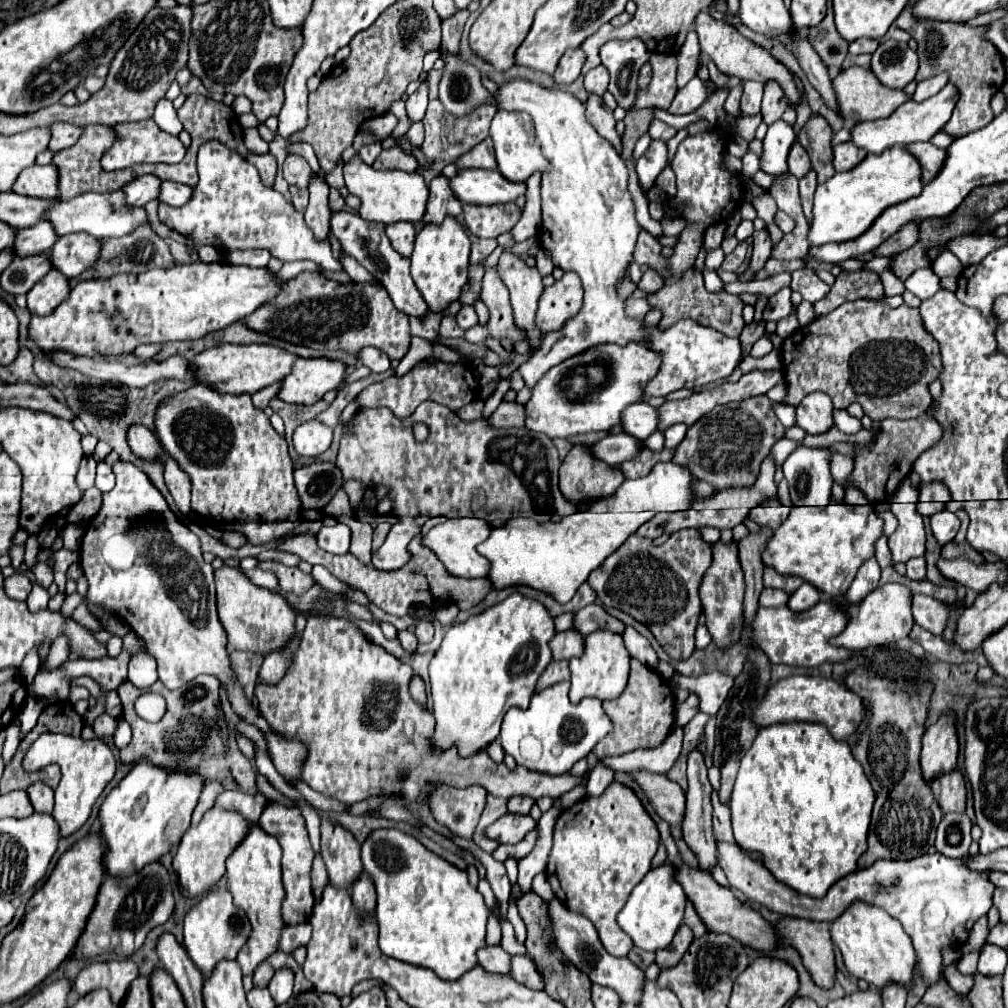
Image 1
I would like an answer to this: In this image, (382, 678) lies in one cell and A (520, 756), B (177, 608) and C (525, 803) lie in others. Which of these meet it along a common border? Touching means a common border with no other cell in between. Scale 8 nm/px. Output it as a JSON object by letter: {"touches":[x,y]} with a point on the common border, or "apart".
{"A":{"touches":[541,771]},"B":{"touches":[286,738]},"C":{"touches":[523,795]}}

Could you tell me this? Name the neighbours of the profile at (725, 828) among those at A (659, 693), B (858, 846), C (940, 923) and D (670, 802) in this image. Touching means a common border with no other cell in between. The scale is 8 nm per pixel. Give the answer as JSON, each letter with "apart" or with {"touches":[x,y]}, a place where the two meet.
{"A":"apart","B":{"touches":[731,825]},"C":{"touches":[728,842]},"D":"apart"}

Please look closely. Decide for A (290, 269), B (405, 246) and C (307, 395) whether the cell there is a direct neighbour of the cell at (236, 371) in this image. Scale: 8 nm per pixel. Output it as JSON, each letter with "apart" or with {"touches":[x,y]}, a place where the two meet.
{"A":"apart","B":"apart","C":{"touches":[291,369]}}

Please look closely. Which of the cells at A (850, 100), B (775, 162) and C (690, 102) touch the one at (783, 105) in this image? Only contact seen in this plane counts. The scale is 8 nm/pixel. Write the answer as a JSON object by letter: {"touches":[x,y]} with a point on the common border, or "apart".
{"A":"apart","B":{"touches":[782,119]},"C":"apart"}

